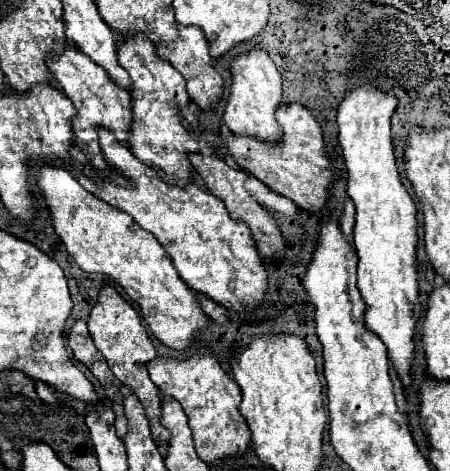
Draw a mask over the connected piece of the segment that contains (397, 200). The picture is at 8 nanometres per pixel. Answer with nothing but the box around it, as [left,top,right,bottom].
[336,83,420,385]

